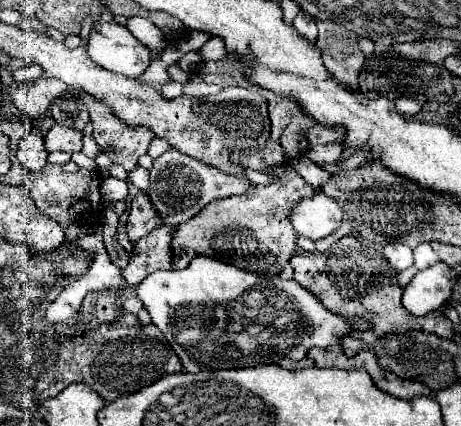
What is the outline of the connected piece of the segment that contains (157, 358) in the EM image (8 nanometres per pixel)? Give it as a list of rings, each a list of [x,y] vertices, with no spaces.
[[[124,312],[124,316],[118,316],[114,322],[104,324],[90,334],[72,338],[64,336],[60,340],[56,366],[44,372],[38,380],[40,396],[36,396],[36,400],[42,402],[60,394],[68,384],[82,382],[96,390],[106,402],[112,402],[120,396],[138,392],[140,388],[160,380],[164,374],[174,372],[182,372],[182,364],[164,334],[154,324],[144,326],[134,314]]]

